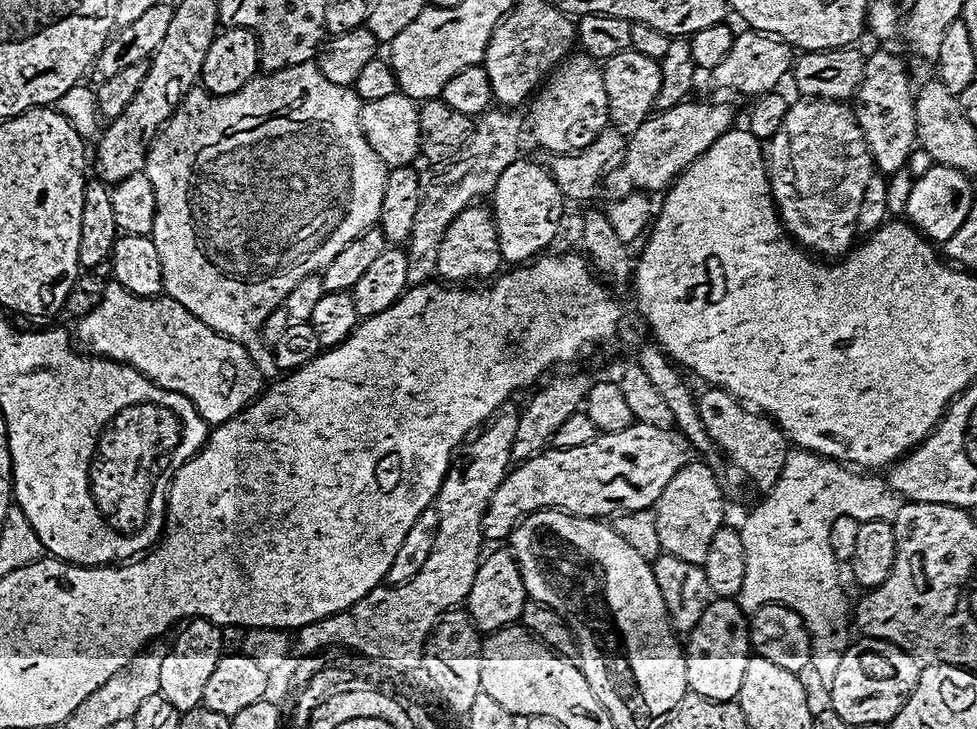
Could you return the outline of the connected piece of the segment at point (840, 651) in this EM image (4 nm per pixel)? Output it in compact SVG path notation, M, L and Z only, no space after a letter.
M789 451L786 466L775 487L767 493L768 498L749 514L744 528L739 529L746 550L746 582L743 583L743 590L736 597L737 604L747 616L770 604L782 604L794 609L813 635L810 666L824 686L832 684L839 663L844 657L844 651L852 640L848 600L844 586L840 582L841 565L834 558L834 550L830 550L830 526L834 526L834 522L843 516L861 522L895 521L900 513L901 497L897 496L887 479L880 477L879 480L876 476L879 475L861 474L839 460L829 460L827 456L818 456L815 452Z

